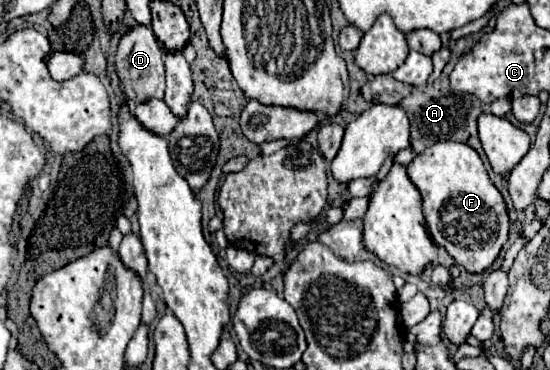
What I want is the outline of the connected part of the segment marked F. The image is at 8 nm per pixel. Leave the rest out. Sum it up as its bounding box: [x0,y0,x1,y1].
[406,141,510,273]

